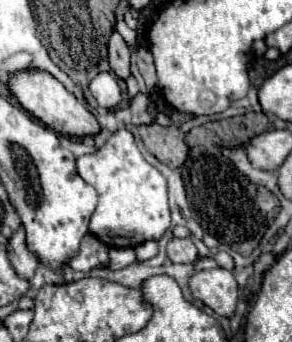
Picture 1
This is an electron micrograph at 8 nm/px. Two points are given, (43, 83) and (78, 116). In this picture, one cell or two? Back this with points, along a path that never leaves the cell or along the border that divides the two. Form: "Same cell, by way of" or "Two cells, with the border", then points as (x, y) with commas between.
Same cell, by way of (53, 112)

